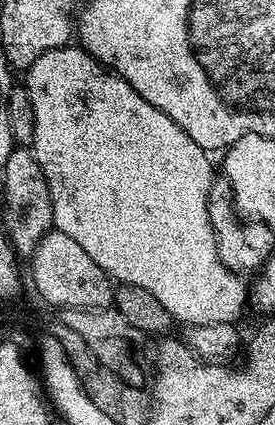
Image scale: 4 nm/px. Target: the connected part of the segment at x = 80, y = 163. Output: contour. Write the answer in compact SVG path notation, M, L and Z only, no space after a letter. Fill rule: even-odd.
M68 44L61 48L53 48L45 52L45 56L37 56L33 64L25 71L25 85L29 92L29 100L33 100L33 116L35 117L35 140L33 149L37 164L41 164L41 172L49 184L49 192L53 200L53 226L54 229L65 232L65 236L77 240L85 252L89 252L89 257L93 259L93 264L101 267L105 273L116 283L125 286L136 286L145 288L145 292L153 292L161 304L170 312L172 319L176 323L187 322L188 327L208 326L209 324L221 324L222 322L234 323L235 317L242 312L243 306L249 302L249 286L240 275L229 269L217 250L217 240L213 232L213 224L209 220L209 208L207 207L207 197L213 171L208 151L201 149L165 112L153 108L149 100L145 100L132 86L127 83L120 74L108 68L104 63L96 60L88 54L82 46L78 44Z

